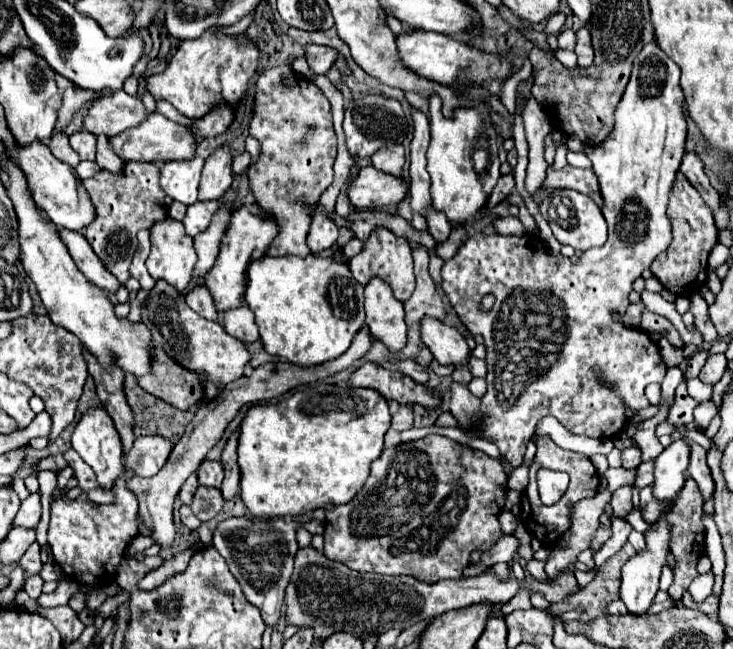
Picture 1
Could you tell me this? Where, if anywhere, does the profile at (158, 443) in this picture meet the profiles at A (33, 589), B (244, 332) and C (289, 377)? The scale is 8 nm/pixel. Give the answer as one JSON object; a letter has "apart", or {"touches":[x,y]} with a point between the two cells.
{"A":"apart","B":"apart","C":{"touches":[159,469]}}

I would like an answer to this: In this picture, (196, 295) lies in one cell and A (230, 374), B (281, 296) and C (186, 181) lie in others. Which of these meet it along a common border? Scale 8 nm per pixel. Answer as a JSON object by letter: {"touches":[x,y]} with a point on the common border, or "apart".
{"A":{"touches":[197,312]},"B":"apart","C":"apart"}

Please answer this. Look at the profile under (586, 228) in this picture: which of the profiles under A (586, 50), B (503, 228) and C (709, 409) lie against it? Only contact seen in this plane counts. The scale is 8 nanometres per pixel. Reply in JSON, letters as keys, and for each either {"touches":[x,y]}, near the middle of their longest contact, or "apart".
{"A":"apart","B":"apart","C":"apart"}

